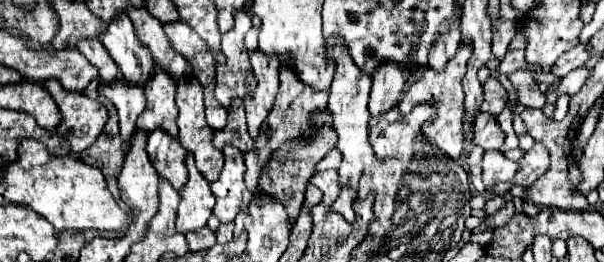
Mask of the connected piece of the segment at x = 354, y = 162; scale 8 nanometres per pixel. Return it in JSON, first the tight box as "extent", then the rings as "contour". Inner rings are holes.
{"extent":[328,40,382,224],"contour":[[[332,40],[334,44],[328,48],[328,56],[330,60],[334,60],[336,64],[336,72],[334,72],[334,80],[330,86],[330,100],[328,100],[328,110],[332,114],[332,128],[338,136],[336,140],[336,150],[342,154],[342,164],[338,168],[338,176],[340,176],[340,194],[332,204],[332,212],[338,212],[344,216],[344,220],[348,224],[356,222],[356,214],[354,214],[354,200],[356,200],[356,192],[358,192],[358,180],[362,178],[366,168],[374,168],[378,166],[382,160],[374,154],[370,142],[368,142],[368,132],[370,132],[370,114],[368,114],[368,96],[370,96],[370,88],[372,88],[372,80],[368,76],[364,76],[356,64],[352,64],[348,52],[344,52],[344,44],[340,44],[340,40]]]}

